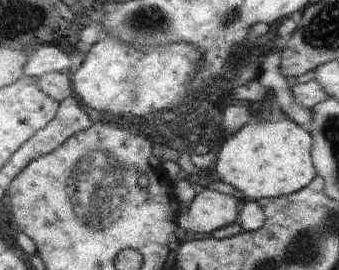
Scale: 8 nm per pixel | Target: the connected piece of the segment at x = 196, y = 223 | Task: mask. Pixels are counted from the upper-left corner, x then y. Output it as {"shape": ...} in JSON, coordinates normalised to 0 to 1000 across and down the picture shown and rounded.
{"shape":[[[611,693],[555,759],[525,730],[519,752],[549,763],[525,796],[525,830],[558,870],[614,870],[702,819],[702,744]]]}

